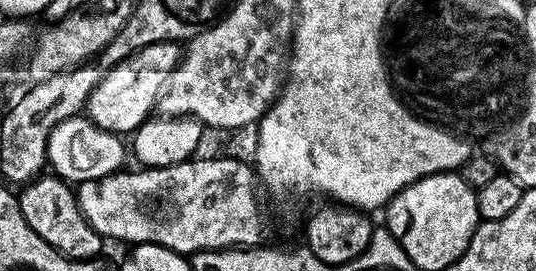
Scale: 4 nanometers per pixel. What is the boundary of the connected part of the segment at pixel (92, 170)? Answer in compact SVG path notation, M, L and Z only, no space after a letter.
M88 116L68 117L55 127L55 131L51 131L47 139L48 168L66 183L94 181L120 173L126 168L125 153L127 157L126 142L124 145L121 141L124 140L118 134L103 131Z

